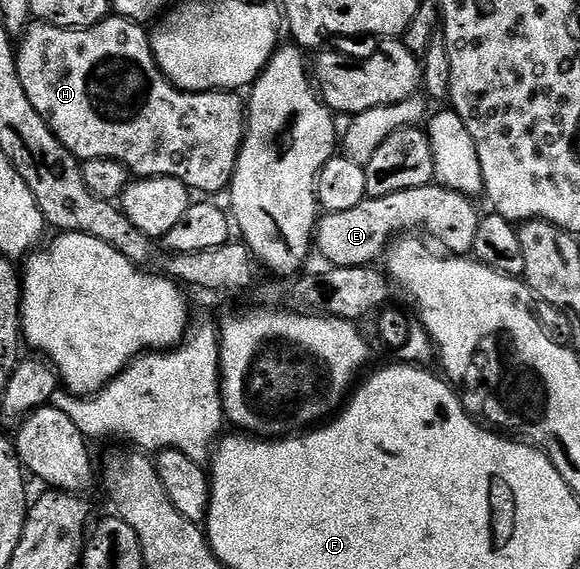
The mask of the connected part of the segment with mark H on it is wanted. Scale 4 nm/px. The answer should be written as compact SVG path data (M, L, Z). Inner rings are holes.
M110 16L99 24L88 26L82 30L65 30L61 26L52 26L46 22L30 25L25 33L20 35L16 47L19 80L23 80L23 92L27 92L27 100L35 106L35 112L45 118L45 122L53 130L53 135L61 141L79 160L87 158L106 158L116 162L124 162L126 170L142 178L174 178L179 180L190 191L198 190L207 196L214 196L221 191L228 191L240 154L241 142L245 136L246 103L241 102L233 92L218 92L215 90L181 90L166 78L164 72L157 67L153 58L153 49L149 46L149 34L144 25L131 22L120 16Z

